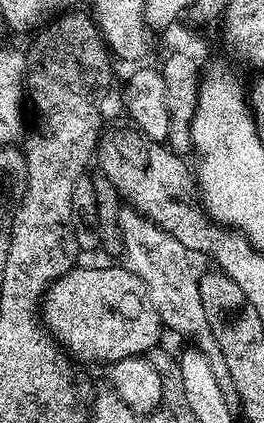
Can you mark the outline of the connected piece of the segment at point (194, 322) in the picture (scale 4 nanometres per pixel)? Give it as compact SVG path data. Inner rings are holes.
M127 204L119 211L119 226L123 230L123 254L129 269L147 285L151 303L157 308L159 319L168 331L176 330L187 338L195 338L194 345L211 360L213 376L227 396L234 395L233 380L221 356L221 348L211 335L206 320L201 292L198 291L197 270L191 267L192 255L169 232L162 230L156 222L150 222L134 205ZM127 258L127 259L126 259Z

